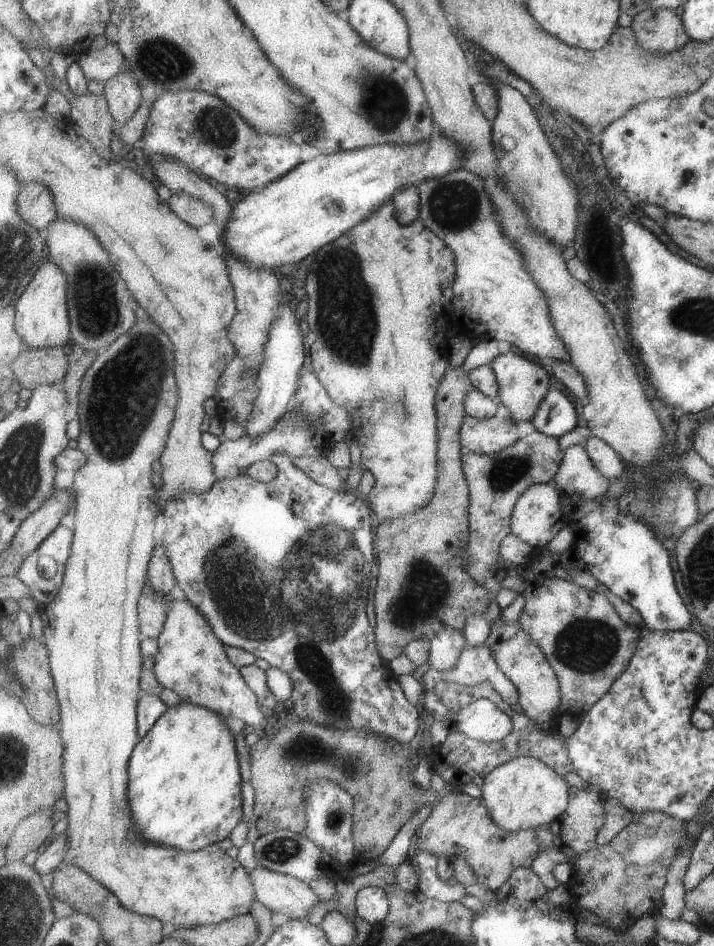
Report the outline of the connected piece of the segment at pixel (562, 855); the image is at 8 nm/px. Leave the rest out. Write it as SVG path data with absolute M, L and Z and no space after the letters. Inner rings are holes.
M554 844L551 848L540 848L540 852L535 856L535 860L530 866L530 869L539 876L539 881L544 882L549 891L559 888L561 883L561 880L554 873L554 868L559 863L573 864L573 861L567 852Z

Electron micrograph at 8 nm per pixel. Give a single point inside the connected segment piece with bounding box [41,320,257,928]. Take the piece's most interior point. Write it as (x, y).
(92, 627)

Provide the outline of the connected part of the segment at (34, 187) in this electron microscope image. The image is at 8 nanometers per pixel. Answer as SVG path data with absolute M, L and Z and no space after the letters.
M27 183L18 196L18 209L23 220L41 232L58 217L58 206L51 189L43 183Z

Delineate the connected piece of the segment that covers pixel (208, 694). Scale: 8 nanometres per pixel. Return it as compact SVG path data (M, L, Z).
M188 598L174 600L171 604L163 632L158 638L160 649L154 656L156 660L154 669L159 682L165 689L171 689L181 696L183 702L213 709L226 719L239 718L262 733L266 729L268 718L263 716L258 696L243 678L240 668L237 668L228 657L227 645L219 640L206 616L201 614L201 611Z

